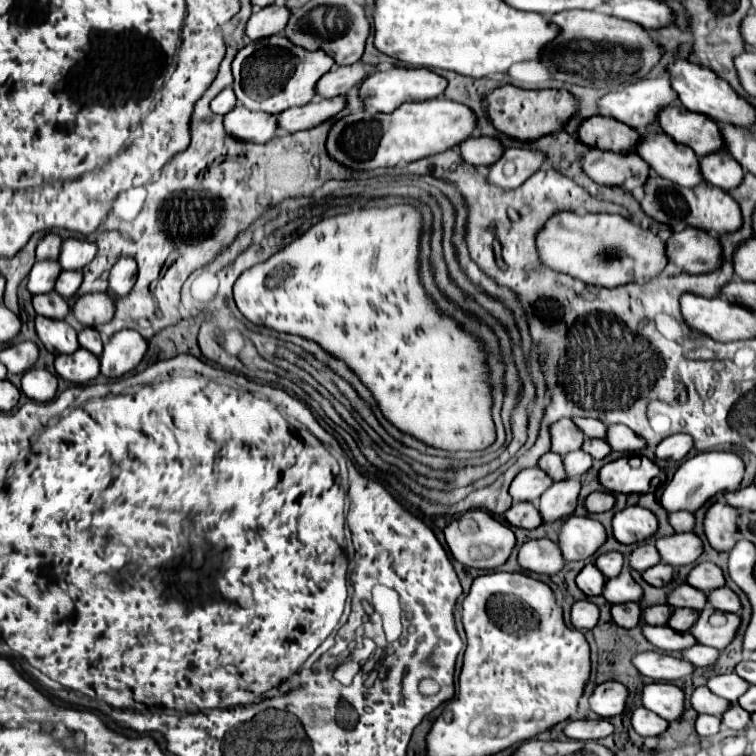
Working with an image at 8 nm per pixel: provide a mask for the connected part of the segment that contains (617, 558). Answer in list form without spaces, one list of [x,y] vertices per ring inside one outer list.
[[[607,552],[595,558],[595,566],[601,570],[601,574],[605,578],[611,578],[615,574],[619,574],[619,570],[623,568],[623,554],[619,552]]]

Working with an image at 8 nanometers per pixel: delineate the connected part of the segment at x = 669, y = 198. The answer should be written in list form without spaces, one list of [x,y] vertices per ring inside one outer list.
[[[651,172],[647,182],[643,184],[643,190],[645,190],[645,198],[639,200],[641,210],[653,220],[667,224],[671,230],[683,230],[691,226],[713,234],[727,234],[741,226],[739,204],[725,190],[719,190],[707,182],[697,184],[695,188],[683,188]]]

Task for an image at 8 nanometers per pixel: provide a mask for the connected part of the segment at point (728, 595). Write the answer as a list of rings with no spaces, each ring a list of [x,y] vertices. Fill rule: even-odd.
[[[727,586],[707,592],[707,602],[715,610],[723,610],[723,612],[739,612],[739,608],[741,608],[739,598]]]

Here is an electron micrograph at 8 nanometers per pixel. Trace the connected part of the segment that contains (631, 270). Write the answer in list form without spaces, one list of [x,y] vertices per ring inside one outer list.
[[[571,210],[557,212],[537,232],[535,244],[543,266],[593,286],[623,286],[641,276],[655,276],[667,264],[663,240],[619,214],[601,212],[581,216]]]

